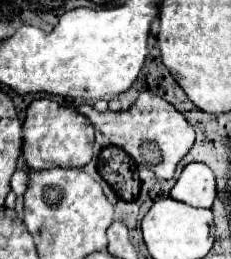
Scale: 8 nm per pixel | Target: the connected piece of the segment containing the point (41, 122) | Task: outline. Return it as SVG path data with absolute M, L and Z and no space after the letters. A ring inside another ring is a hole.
M35 99L27 107L23 121L23 155L29 169L51 167L83 167L93 155L93 127L91 121L69 105L59 105L51 99Z

